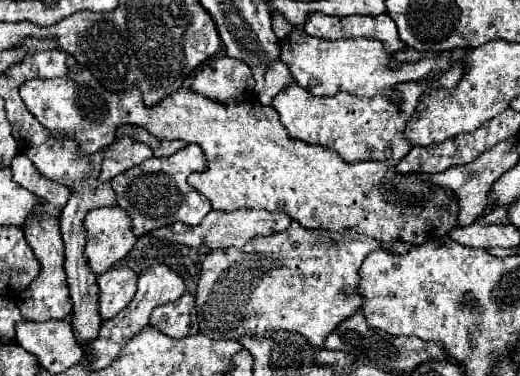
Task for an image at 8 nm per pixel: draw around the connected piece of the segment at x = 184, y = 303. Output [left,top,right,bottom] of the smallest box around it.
[149,292,199,340]

